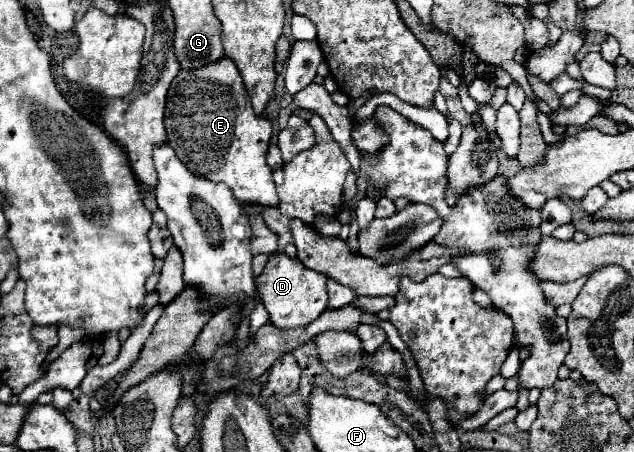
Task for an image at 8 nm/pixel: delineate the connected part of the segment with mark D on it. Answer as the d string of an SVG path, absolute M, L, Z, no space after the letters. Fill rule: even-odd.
M286 253L268 257L262 273L256 277L256 287L262 305L270 315L272 325L280 329L294 329L308 325L326 309L328 303L326 277L322 273L314 273L306 269L300 261L290 259Z

